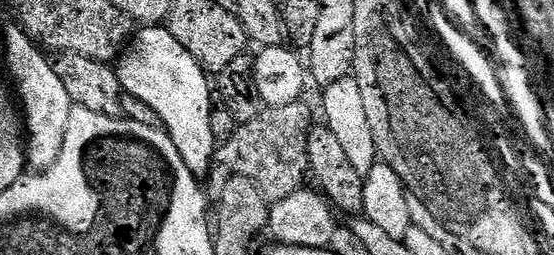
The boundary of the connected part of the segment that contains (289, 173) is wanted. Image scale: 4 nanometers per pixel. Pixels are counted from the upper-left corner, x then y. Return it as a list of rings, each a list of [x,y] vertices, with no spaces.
[[[299,101],[282,105],[276,109],[264,108],[249,123],[239,125],[232,137],[216,148],[209,181],[212,181],[215,187],[222,187],[231,177],[253,179],[253,183],[257,183],[259,190],[267,196],[268,202],[274,203],[285,199],[285,195],[291,195],[304,188],[306,181],[303,180],[308,180],[311,164],[307,151],[307,136],[312,124],[313,118],[311,118],[310,111]]]

